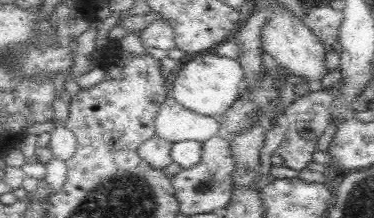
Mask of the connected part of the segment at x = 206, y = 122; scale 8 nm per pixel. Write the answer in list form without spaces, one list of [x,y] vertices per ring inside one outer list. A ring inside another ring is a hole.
[[[171,94],[161,107],[156,121],[156,135],[172,144],[179,141],[205,143],[219,130],[218,120],[199,115],[180,105]]]

